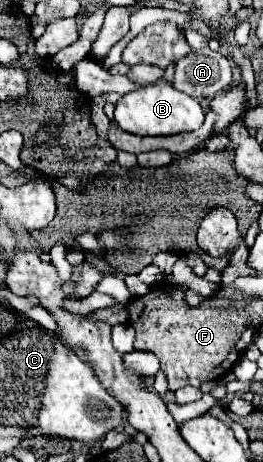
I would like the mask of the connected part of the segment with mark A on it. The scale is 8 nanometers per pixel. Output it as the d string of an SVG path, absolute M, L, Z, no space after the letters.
M198 49L176 61L172 83L196 99L214 99L232 85L232 63L218 51Z

